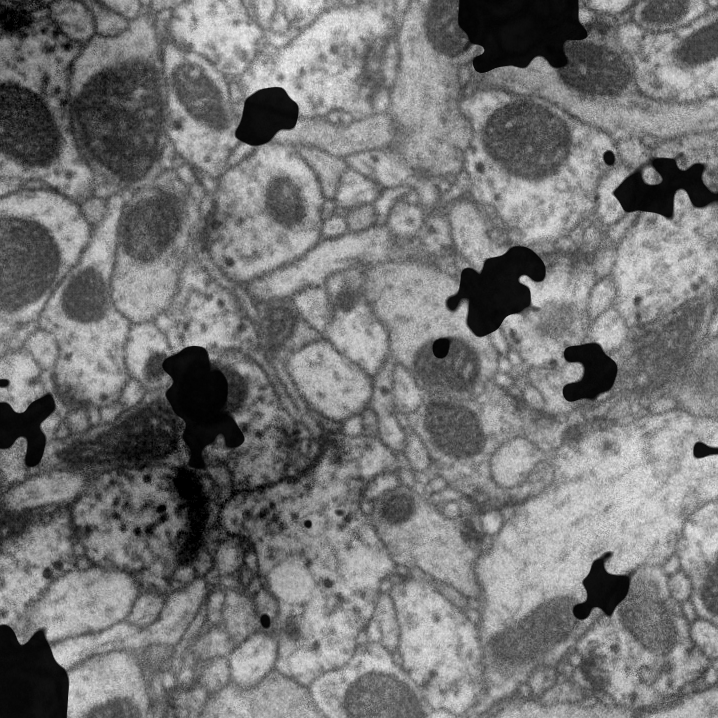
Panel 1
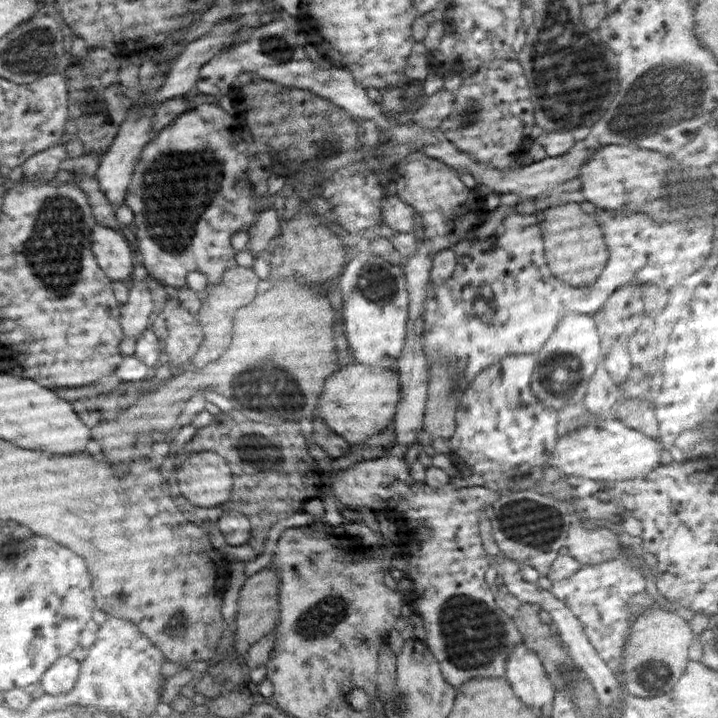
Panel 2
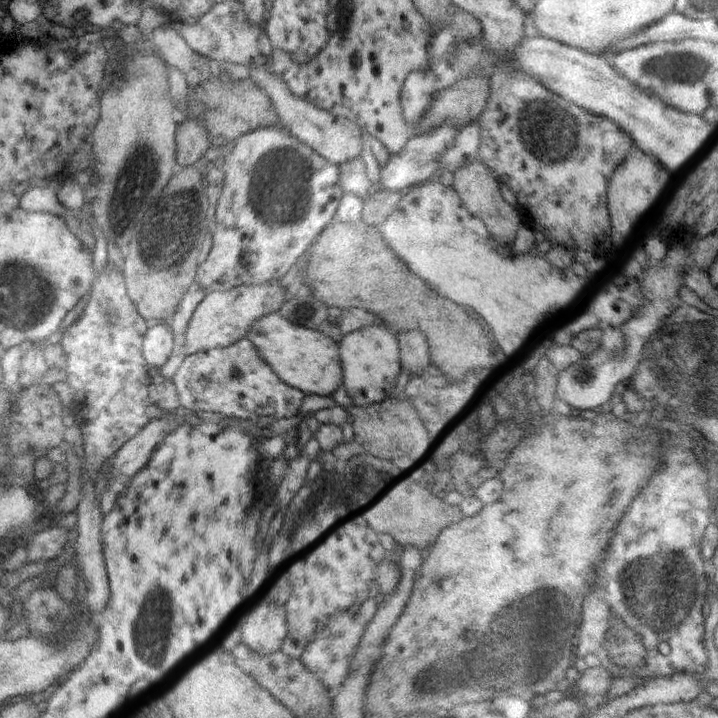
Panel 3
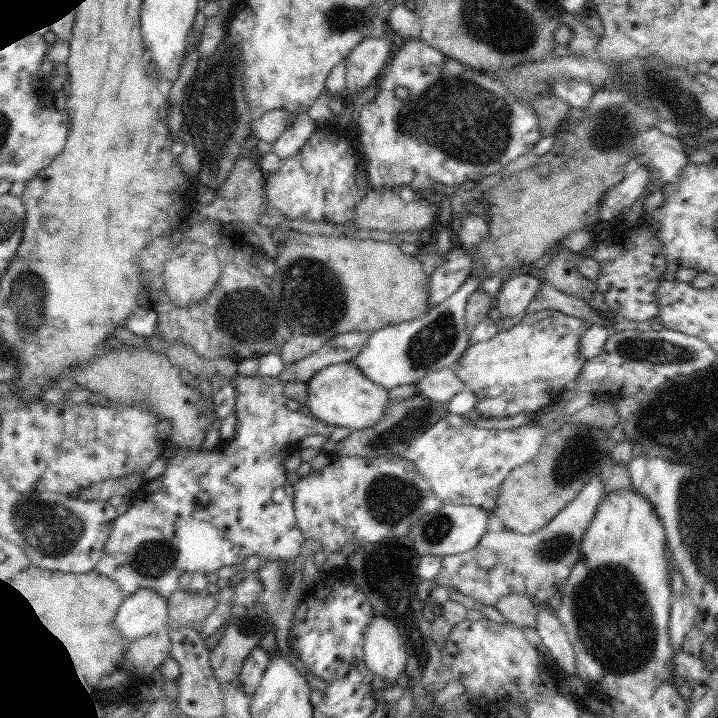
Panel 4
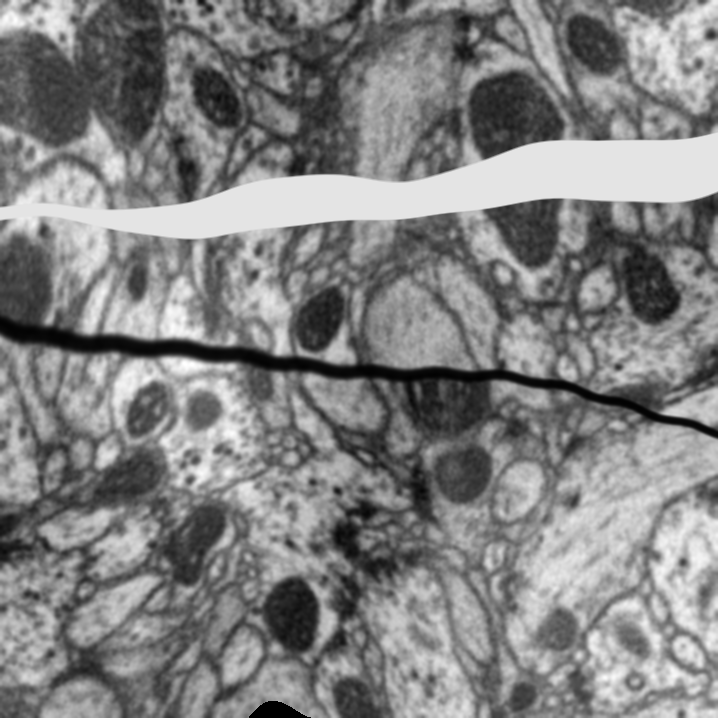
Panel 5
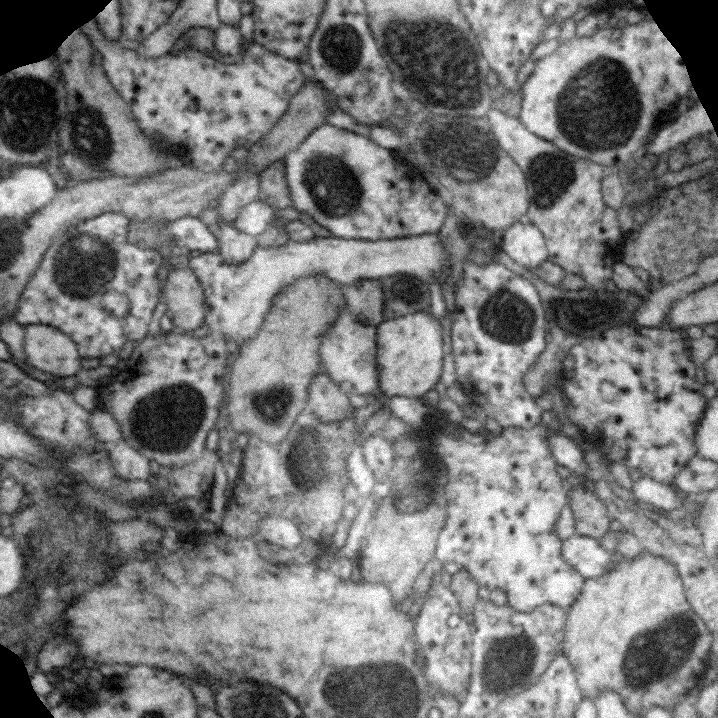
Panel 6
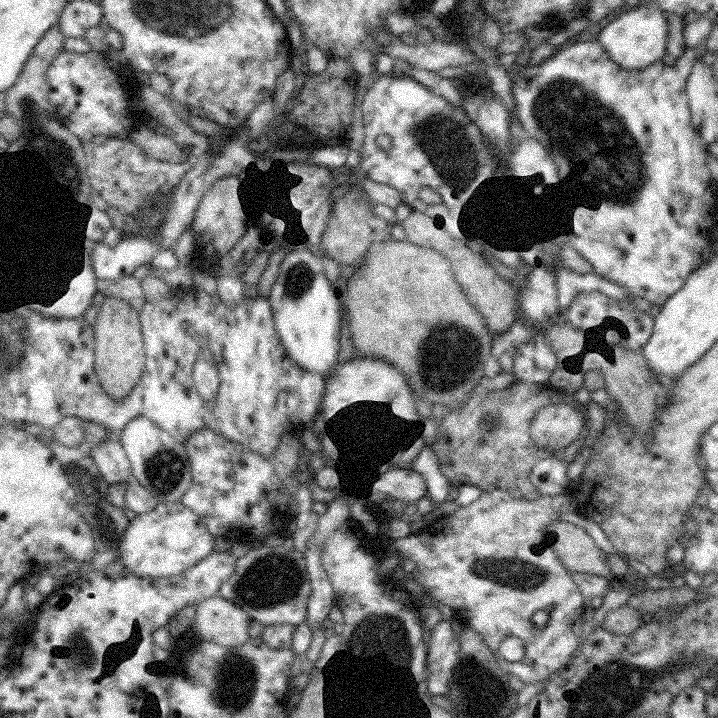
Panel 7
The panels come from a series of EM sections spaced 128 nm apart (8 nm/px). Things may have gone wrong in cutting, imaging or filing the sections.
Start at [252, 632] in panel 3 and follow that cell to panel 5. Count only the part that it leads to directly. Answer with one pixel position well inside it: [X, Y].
[245, 652]

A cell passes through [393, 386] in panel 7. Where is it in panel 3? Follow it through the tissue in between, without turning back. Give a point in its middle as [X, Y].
[305, 360]

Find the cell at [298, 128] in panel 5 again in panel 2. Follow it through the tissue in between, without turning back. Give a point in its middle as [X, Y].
[435, 110]

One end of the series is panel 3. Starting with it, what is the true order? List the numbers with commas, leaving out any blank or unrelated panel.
3, 6, 1, 4, 5, 2, 7

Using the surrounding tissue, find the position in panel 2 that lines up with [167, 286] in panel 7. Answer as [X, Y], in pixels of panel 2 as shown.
[507, 220]

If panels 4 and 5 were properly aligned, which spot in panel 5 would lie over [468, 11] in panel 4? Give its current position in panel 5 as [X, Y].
[615, 67]

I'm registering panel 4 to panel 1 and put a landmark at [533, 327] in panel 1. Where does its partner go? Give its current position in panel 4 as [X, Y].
[306, 192]

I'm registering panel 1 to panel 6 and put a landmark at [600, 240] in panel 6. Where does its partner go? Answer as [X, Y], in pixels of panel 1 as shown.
[77, 386]

